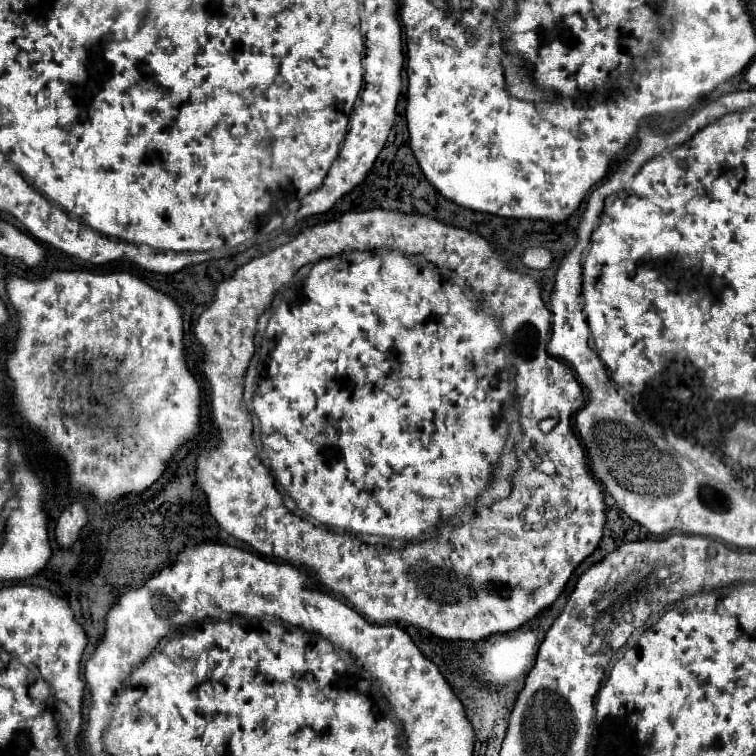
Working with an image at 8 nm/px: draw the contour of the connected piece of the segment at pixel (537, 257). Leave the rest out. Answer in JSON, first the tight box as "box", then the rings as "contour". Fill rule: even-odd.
{"box":[522,247,552,269],"contour":[[[530,247],[522,255],[522,263],[530,269],[548,269],[552,263],[552,253],[544,247]]]}

